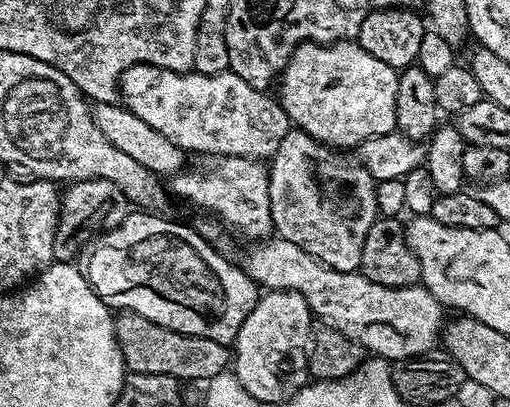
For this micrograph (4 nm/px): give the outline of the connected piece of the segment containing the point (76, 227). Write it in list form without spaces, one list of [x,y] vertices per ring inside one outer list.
[[[78,179],[68,184],[61,196],[61,215],[57,219],[57,232],[53,242],[53,258],[58,263],[76,260],[81,246],[88,244],[94,237],[119,227],[129,216],[131,204],[128,197],[106,179]]]

